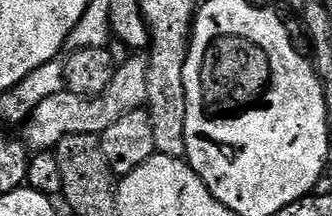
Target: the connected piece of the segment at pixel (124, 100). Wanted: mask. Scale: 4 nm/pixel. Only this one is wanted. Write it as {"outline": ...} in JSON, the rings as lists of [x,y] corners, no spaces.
{"outline":[[[134,54],[127,64],[117,65],[112,82],[101,96],[81,96],[62,91],[52,94],[52,98],[44,98],[36,110],[25,121],[26,136],[24,140],[34,150],[54,150],[62,138],[74,134],[99,135],[112,122],[124,118],[124,114],[132,114],[147,107],[148,70],[150,61],[145,55]]]}

